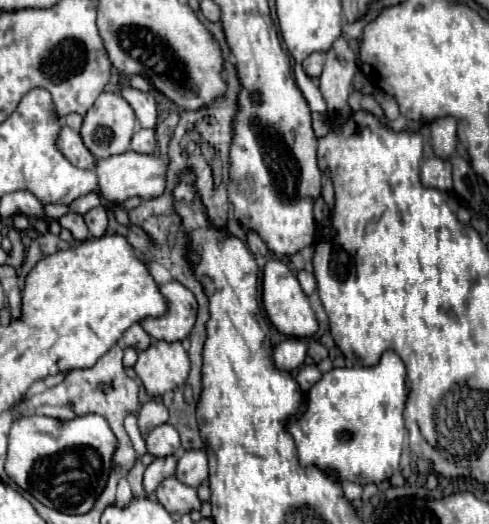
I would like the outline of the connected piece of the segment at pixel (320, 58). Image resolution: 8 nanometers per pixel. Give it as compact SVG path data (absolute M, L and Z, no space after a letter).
M316 51L316 53L310 53L310 55L302 61L302 67L304 67L304 71L306 71L310 77L318 77L318 75L322 73L324 61L326 61L326 55L324 55L322 51Z

